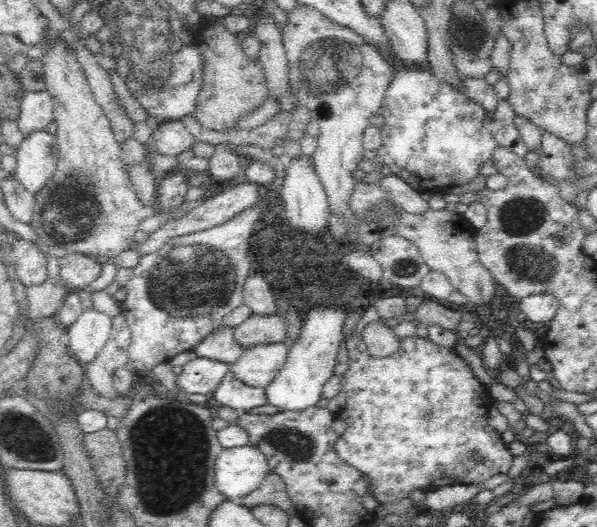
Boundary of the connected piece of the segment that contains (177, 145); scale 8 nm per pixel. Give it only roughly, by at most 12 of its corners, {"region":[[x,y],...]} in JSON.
{"region":[[165,122],[148,133],[161,155],[192,149],[191,133],[179,122]]}

